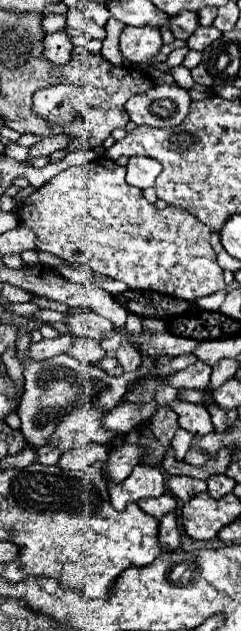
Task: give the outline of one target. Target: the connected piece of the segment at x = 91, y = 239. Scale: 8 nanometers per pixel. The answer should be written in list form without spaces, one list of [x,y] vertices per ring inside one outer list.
[[[97,159],[55,175],[49,185],[39,187],[23,201],[17,215],[19,221],[35,233],[39,251],[49,251],[71,265],[85,265],[95,273],[127,283],[131,289],[157,291],[183,301],[195,301],[197,297],[225,289],[223,269],[217,265],[215,251],[209,245],[211,229],[185,209],[157,209],[143,197],[141,189],[127,185],[125,167],[111,159]]]

